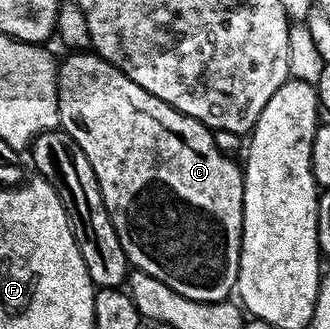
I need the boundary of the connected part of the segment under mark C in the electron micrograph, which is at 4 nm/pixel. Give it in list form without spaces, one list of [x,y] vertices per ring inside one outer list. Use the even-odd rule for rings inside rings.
[[[76,50],[68,54],[64,61],[61,59],[58,64],[56,82],[58,114],[60,115],[59,127],[66,134],[70,134],[70,138],[74,138],[74,142],[78,142],[78,146],[82,146],[82,154],[86,154],[86,158],[90,158],[90,166],[94,166],[98,186],[102,190],[104,205],[110,214],[114,230],[118,234],[118,242],[122,242],[122,250],[128,255],[129,265],[137,272],[145,272],[158,278],[158,282],[166,282],[166,286],[170,286],[170,290],[174,290],[178,294],[186,294],[186,298],[194,298],[198,302],[218,302],[229,299],[233,295],[236,279],[239,276],[240,239],[243,234],[244,173],[239,163],[236,165],[226,153],[220,152],[219,146],[216,145],[215,138],[217,139],[217,137],[214,135],[213,129],[174,110],[166,102],[154,98],[154,94],[142,90],[142,86],[138,86],[138,82],[134,82],[129,76],[122,74],[122,70],[118,70],[92,50]]]

